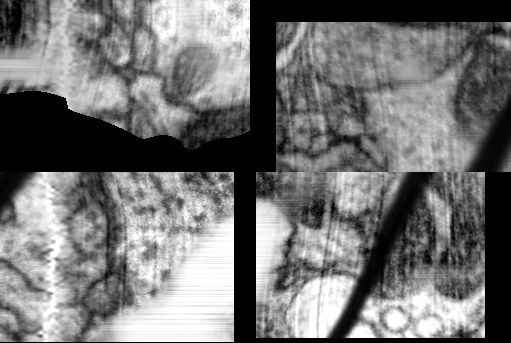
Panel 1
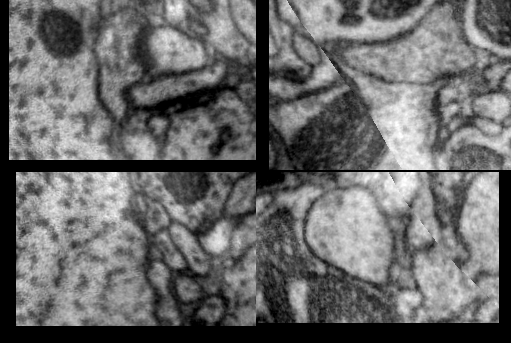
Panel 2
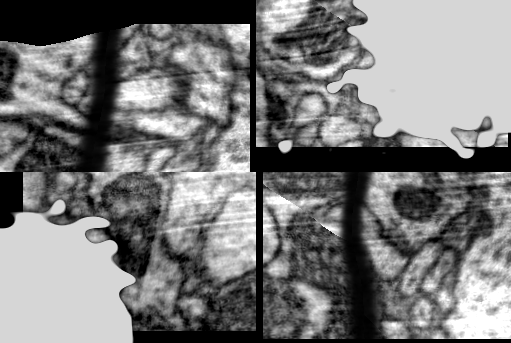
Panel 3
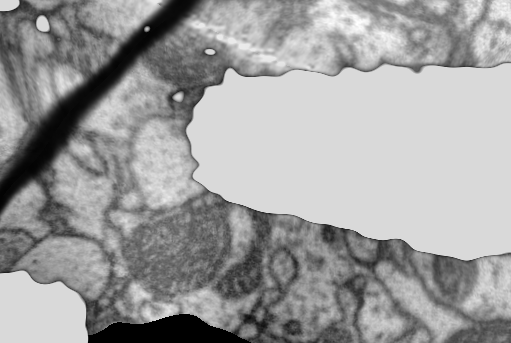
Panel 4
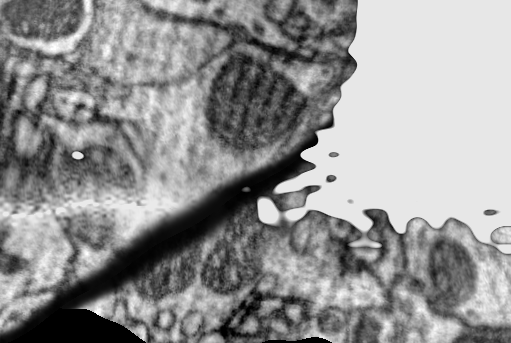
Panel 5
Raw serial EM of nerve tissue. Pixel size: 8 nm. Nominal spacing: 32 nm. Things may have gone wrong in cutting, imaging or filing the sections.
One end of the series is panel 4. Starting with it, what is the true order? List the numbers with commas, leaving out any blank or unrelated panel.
4, 2, 3, 1, 5

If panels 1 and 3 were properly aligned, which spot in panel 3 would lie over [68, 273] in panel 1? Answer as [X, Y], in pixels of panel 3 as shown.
[435, 201]

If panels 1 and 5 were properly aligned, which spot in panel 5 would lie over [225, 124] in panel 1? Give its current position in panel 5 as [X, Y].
[496, 340]

